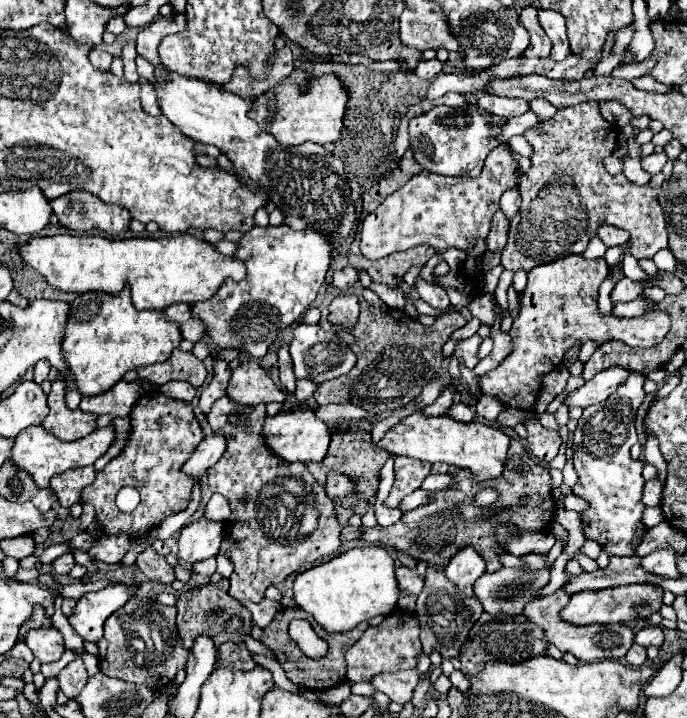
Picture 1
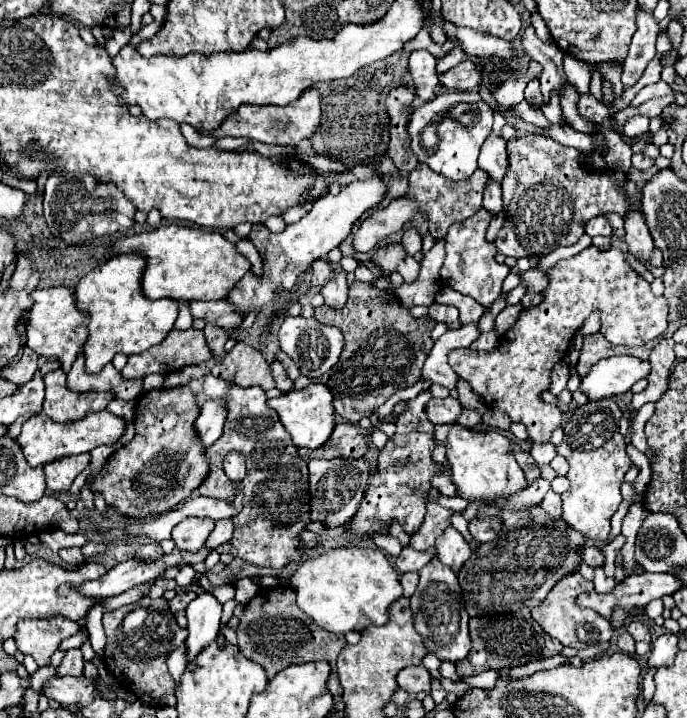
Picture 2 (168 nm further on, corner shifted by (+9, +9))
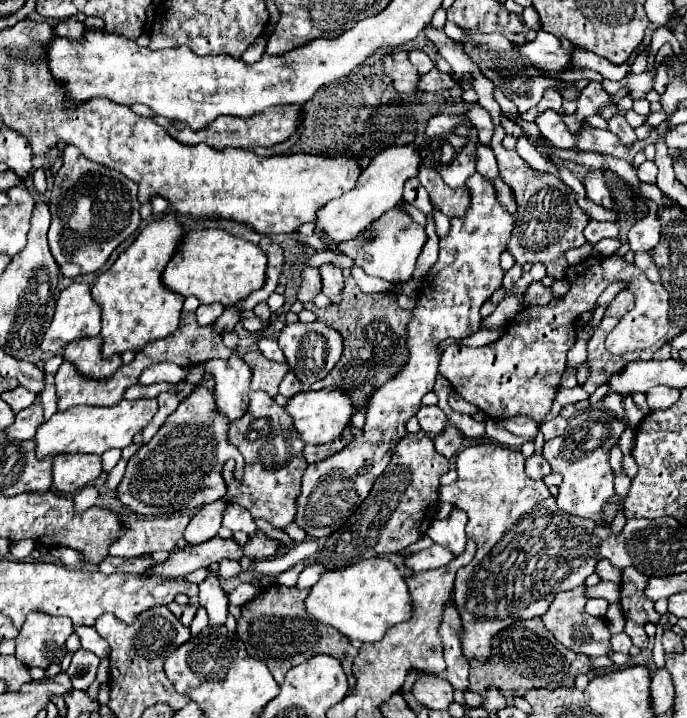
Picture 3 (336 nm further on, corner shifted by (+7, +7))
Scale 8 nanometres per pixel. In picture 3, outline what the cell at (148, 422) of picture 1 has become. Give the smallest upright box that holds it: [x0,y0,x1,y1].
[116,386,240,516]

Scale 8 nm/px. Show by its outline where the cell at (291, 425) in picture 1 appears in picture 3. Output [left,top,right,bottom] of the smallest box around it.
[284,388,354,444]

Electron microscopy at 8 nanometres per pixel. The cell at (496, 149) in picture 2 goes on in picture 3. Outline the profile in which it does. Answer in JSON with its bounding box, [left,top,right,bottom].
[466,106,494,148]

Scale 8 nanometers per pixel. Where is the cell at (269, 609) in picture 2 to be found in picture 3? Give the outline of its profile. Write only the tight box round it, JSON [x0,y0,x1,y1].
[238,584,356,690]

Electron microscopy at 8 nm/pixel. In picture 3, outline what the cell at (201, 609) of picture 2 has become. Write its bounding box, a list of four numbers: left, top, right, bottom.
[198,574,228,628]

